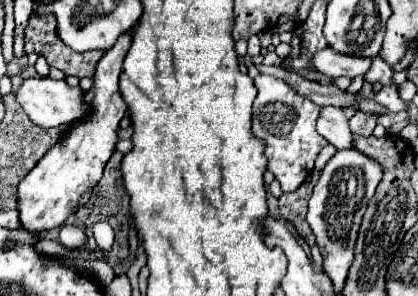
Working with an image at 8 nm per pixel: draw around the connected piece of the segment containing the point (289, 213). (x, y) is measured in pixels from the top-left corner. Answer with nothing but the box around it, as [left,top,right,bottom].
[280,173,320,245]

